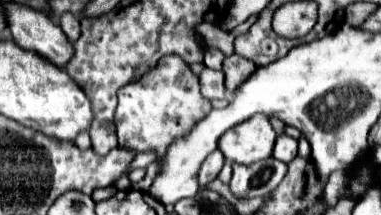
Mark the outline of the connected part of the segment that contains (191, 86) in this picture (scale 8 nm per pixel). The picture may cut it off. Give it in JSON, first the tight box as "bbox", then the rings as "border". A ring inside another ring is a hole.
{"bbox":[116,55,210,157],"border":[[[166,55],[154,69],[142,75],[138,81],[124,85],[118,91],[116,107],[116,133],[118,143],[134,149],[136,153],[154,149],[158,157],[166,153],[170,141],[182,137],[192,129],[196,121],[210,113],[210,99],[202,97],[198,75],[192,73],[188,63],[178,55]]]}

